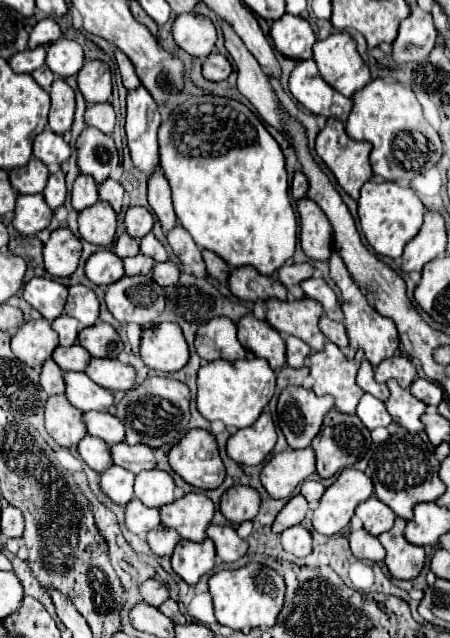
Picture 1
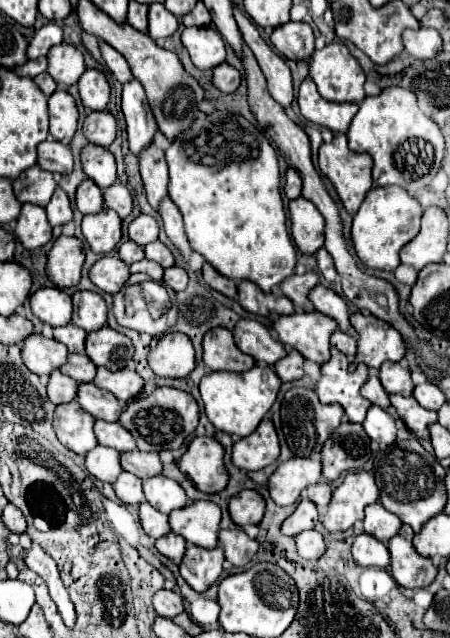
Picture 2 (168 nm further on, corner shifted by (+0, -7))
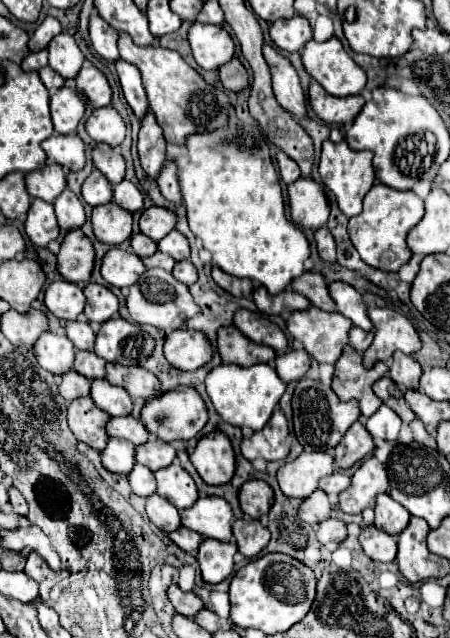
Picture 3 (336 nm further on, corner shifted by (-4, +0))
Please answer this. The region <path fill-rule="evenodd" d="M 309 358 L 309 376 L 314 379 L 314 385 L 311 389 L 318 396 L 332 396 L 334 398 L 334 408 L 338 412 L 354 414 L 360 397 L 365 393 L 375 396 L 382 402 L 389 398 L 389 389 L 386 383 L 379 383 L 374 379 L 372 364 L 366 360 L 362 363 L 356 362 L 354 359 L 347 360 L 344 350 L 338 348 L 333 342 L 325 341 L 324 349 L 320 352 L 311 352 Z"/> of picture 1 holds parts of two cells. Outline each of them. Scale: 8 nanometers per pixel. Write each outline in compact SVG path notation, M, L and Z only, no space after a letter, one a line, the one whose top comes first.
M325 341L320 352L311 352L309 358L309 376L314 379L311 388L314 394L330 395L334 398L335 410L354 414L360 397L365 394L355 380L360 362L347 360L344 350L330 341Z
M364 360L360 363L356 376L356 384L362 388L364 393L370 394L385 402L389 398L389 389L386 383L379 383L374 379L374 367L370 362Z

